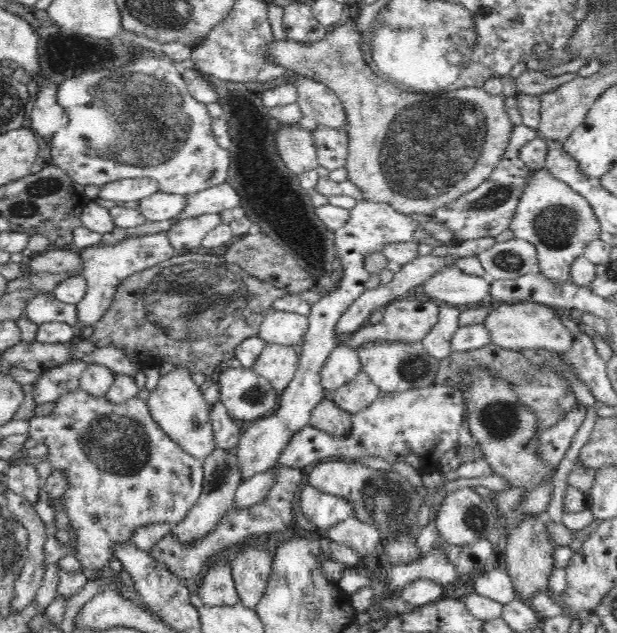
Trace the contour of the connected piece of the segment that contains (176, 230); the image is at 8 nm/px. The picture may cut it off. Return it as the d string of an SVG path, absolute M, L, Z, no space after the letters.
M206 214L182 220L178 224L174 224L167 231L171 245L180 252L188 252L190 249L202 248L202 240L216 226L222 223L220 215Z

